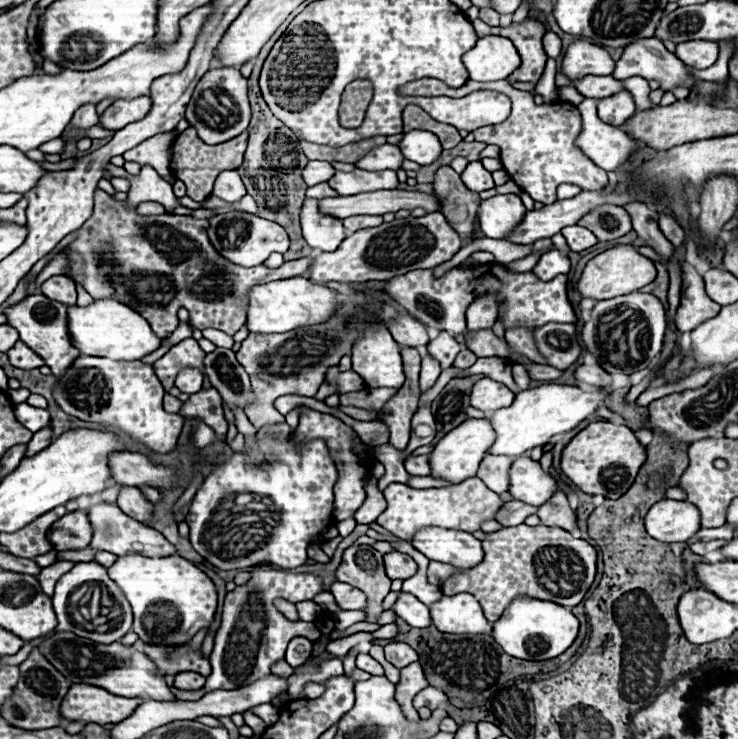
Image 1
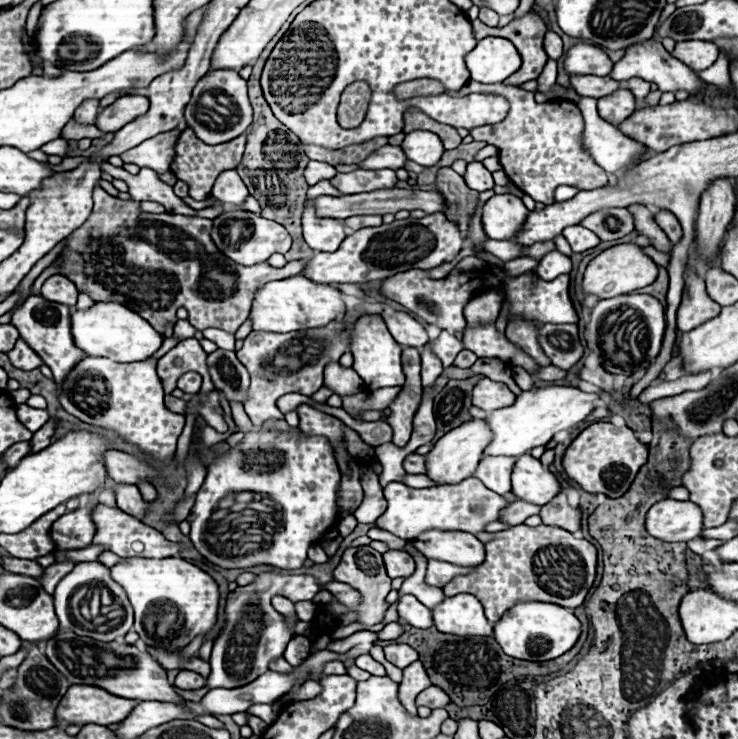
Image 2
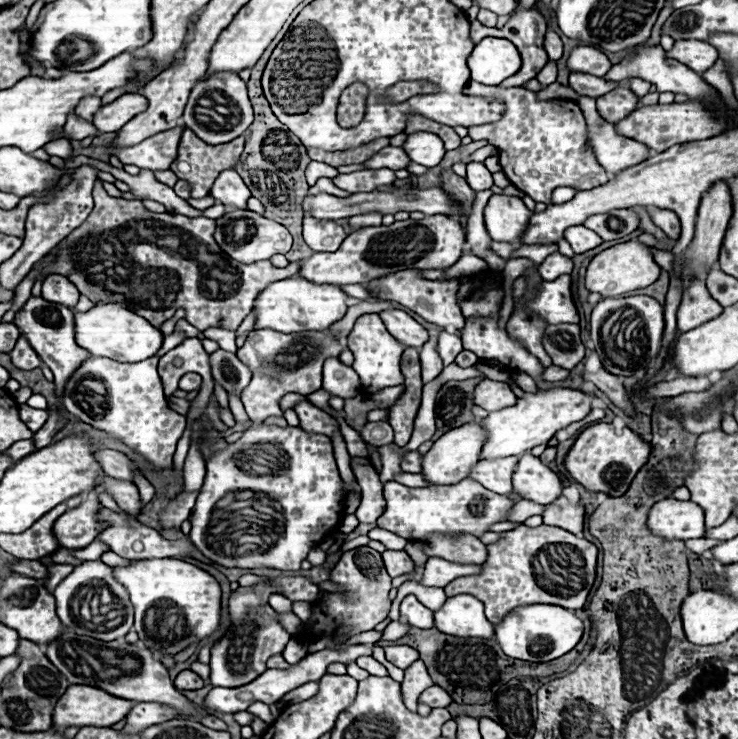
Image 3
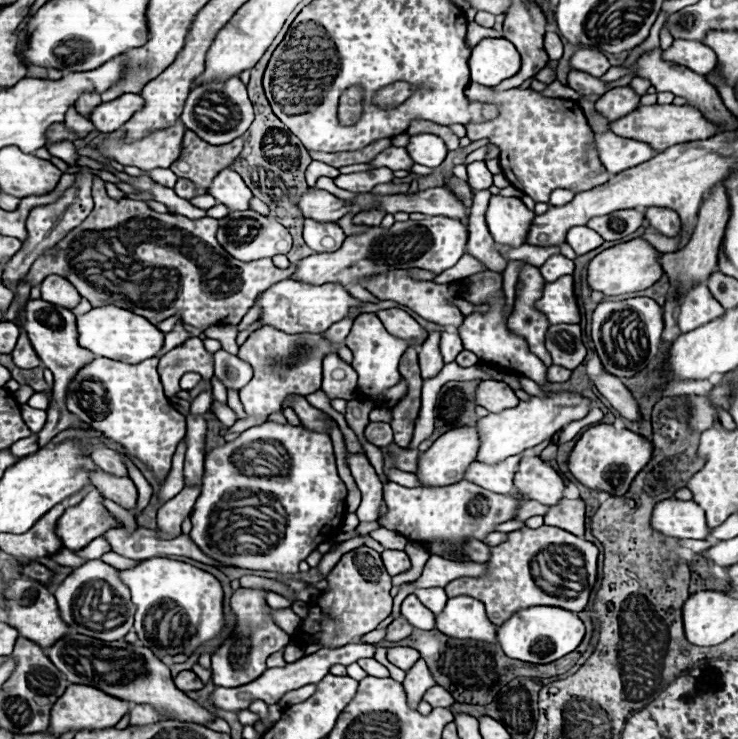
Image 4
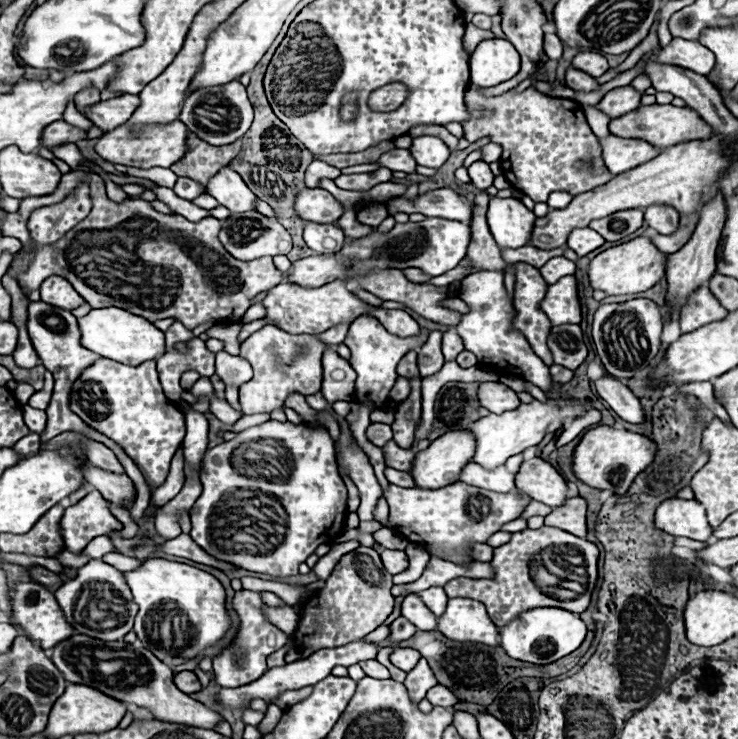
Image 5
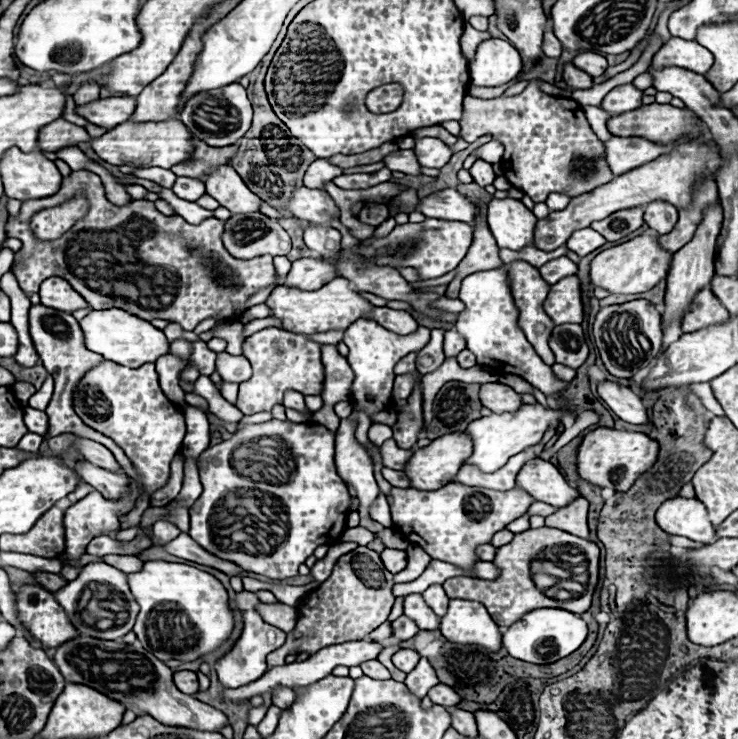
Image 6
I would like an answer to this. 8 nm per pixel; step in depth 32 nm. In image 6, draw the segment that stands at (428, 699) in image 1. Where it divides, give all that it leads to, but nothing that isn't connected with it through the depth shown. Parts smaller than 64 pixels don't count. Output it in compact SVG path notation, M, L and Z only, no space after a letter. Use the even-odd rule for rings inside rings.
M434 686L428 692L428 698L438 706L456 706L460 702L460 696L454 690L448 690L448 686Z

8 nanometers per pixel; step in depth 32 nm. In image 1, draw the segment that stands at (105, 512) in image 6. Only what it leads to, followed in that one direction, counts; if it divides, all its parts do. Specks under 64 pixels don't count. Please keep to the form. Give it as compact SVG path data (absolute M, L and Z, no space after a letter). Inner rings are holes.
M86 510L64 514L64 518L56 520L48 530L48 540L56 552L88 548L90 538L92 538L92 526L88 522Z

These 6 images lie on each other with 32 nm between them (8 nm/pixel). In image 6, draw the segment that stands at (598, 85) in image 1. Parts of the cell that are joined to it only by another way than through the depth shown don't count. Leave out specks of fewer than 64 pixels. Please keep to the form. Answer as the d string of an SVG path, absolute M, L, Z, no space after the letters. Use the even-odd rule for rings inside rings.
M566 64L566 66L564 66L564 82L566 82L570 88L574 88L574 90L588 90L588 88L594 86L592 76L588 76L586 72L574 68L572 64Z

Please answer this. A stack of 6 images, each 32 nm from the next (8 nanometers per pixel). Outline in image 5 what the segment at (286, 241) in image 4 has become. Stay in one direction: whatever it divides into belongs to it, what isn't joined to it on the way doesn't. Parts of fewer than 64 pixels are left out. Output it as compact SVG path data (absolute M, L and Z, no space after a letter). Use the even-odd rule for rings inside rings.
M240 212L240 214L230 214L224 222L222 222L222 230L218 234L222 246L238 260L256 260L262 256L278 256L278 254L288 254L292 250L292 238L288 234L288 230L278 224L276 218L268 218L262 216L258 212Z

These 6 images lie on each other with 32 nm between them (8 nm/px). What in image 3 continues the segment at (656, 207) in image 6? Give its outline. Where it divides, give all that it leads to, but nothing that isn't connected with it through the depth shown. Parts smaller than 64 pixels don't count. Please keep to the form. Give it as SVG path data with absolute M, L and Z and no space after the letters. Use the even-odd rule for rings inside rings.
M650 208L650 216L658 228L666 232L668 238L676 240L676 214L670 210L660 210L660 208Z

